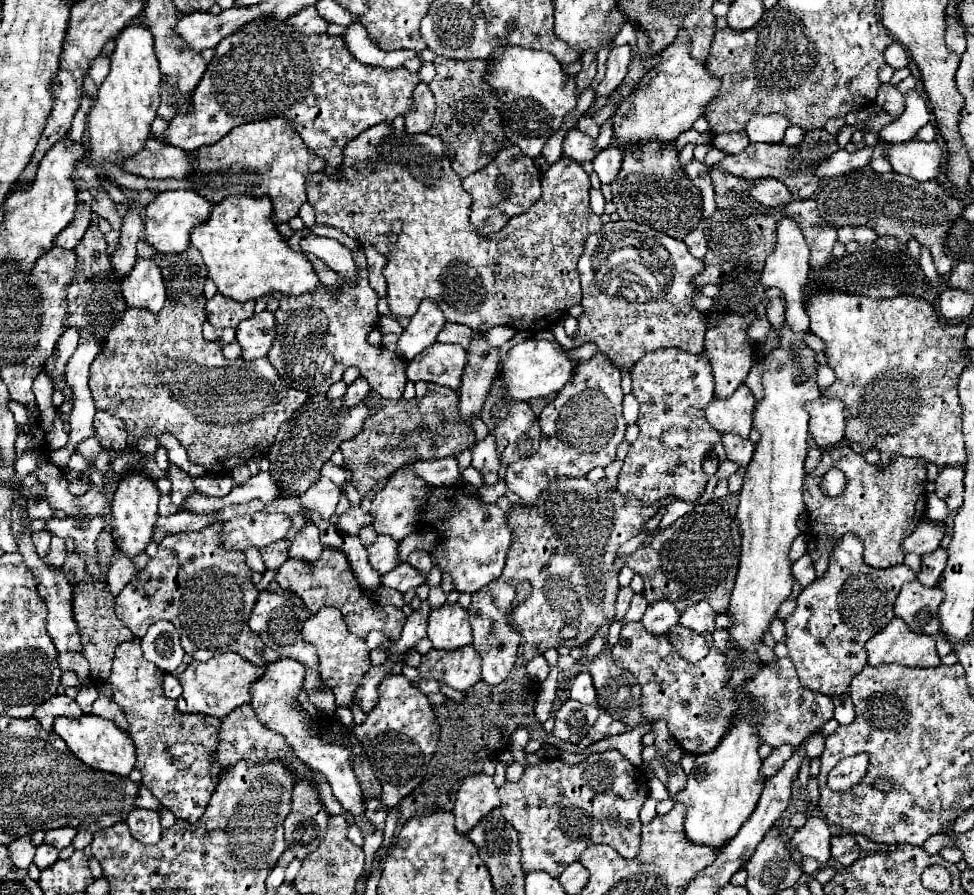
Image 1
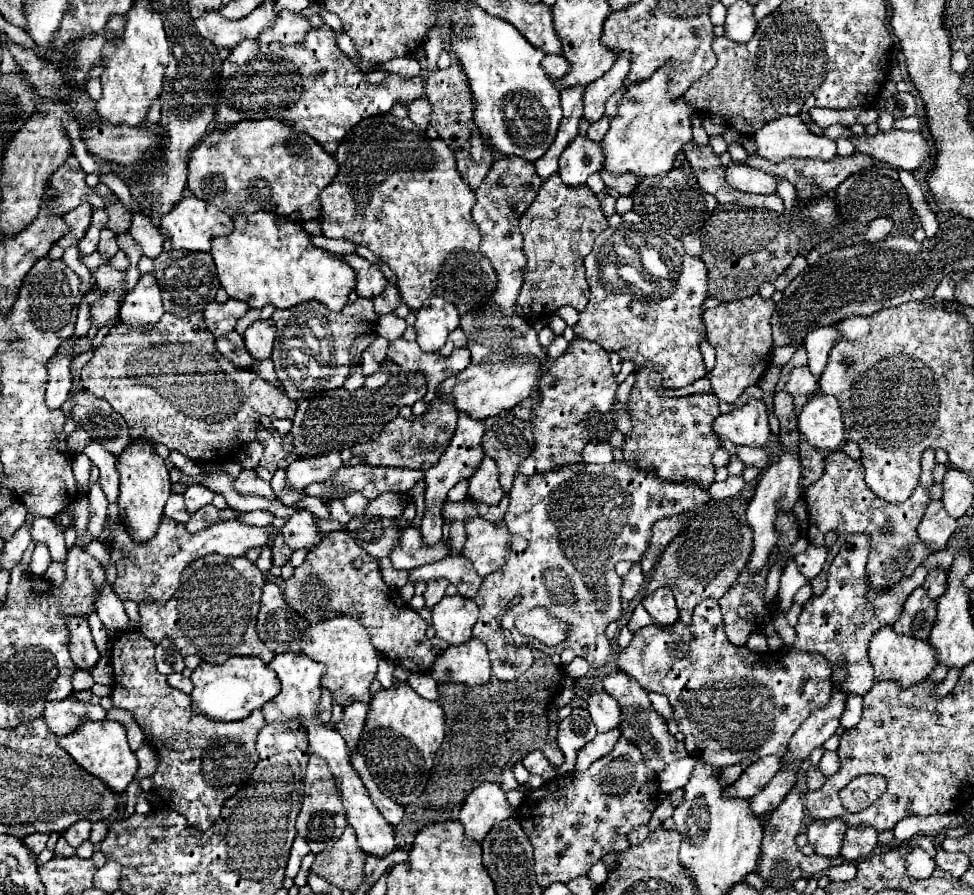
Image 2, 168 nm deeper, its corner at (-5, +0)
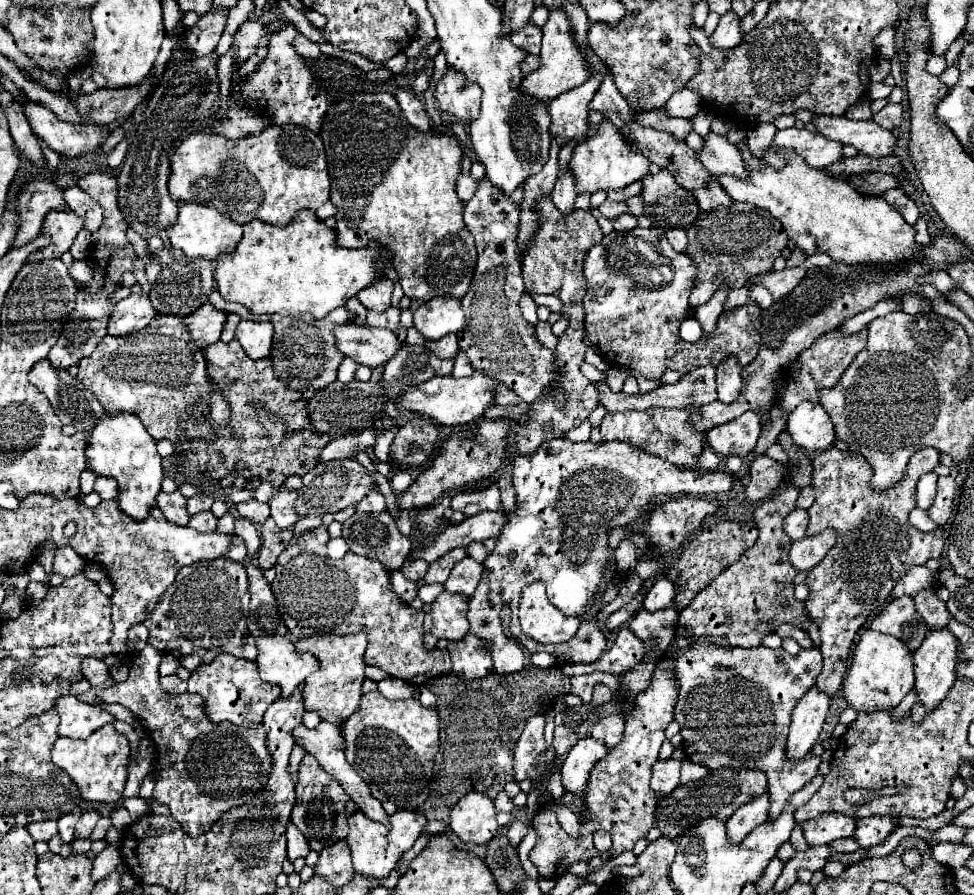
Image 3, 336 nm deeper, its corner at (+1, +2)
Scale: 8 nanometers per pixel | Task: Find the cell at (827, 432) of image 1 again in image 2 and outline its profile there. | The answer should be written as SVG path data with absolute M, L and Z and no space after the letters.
M814 394L798 414L798 430L802 438L818 450L836 450L846 442L844 422L838 400L834 396Z

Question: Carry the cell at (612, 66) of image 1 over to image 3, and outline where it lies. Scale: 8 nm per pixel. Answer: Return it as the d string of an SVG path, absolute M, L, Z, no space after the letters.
M592 74L582 86L568 90L554 100L548 102L550 110L550 134L558 138L560 146L568 144L570 140L582 142L588 130L588 102L596 94L602 74Z

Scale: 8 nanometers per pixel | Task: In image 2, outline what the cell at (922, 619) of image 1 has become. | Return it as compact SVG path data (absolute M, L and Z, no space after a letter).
M916 588L900 614L900 618L894 622L894 630L898 634L910 634L920 640L928 640L930 630L936 620L936 602L924 592L924 588Z

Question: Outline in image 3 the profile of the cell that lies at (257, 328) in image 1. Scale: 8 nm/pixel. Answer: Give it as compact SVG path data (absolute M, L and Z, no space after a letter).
M242 320L236 328L236 340L246 350L246 354L254 360L270 356L272 334L274 334L274 328L270 322Z

